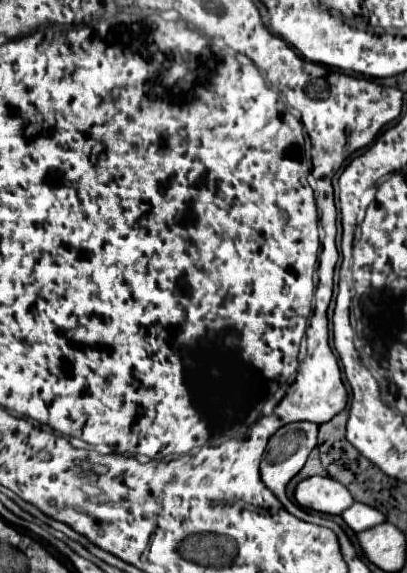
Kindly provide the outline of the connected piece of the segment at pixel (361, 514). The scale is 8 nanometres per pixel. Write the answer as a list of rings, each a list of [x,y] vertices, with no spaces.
[[[355,502],[351,508],[347,508],[341,514],[341,518],[345,520],[345,524],[353,532],[361,532],[361,530],[367,530],[367,528],[371,528],[375,524],[385,522],[385,516],[379,510],[367,506],[367,504],[361,504],[361,502]]]

